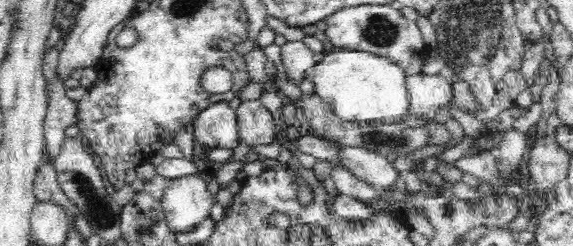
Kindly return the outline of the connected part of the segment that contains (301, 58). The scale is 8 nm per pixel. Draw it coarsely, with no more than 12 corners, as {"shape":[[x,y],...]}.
{"shape":[[303,41],[281,46],[288,81],[312,77],[319,58]]}

